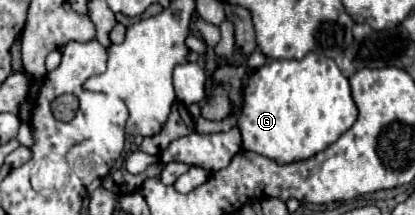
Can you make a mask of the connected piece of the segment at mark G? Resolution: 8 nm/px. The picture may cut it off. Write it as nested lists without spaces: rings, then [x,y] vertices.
[[[310,52],[302,60],[270,60],[262,68],[250,72],[244,88],[244,104],[238,118],[238,128],[242,132],[244,150],[258,152],[278,164],[292,164],[298,160],[308,160],[310,156],[326,150],[356,122],[356,118],[358,108],[352,100],[348,78],[342,76],[334,60]]]

